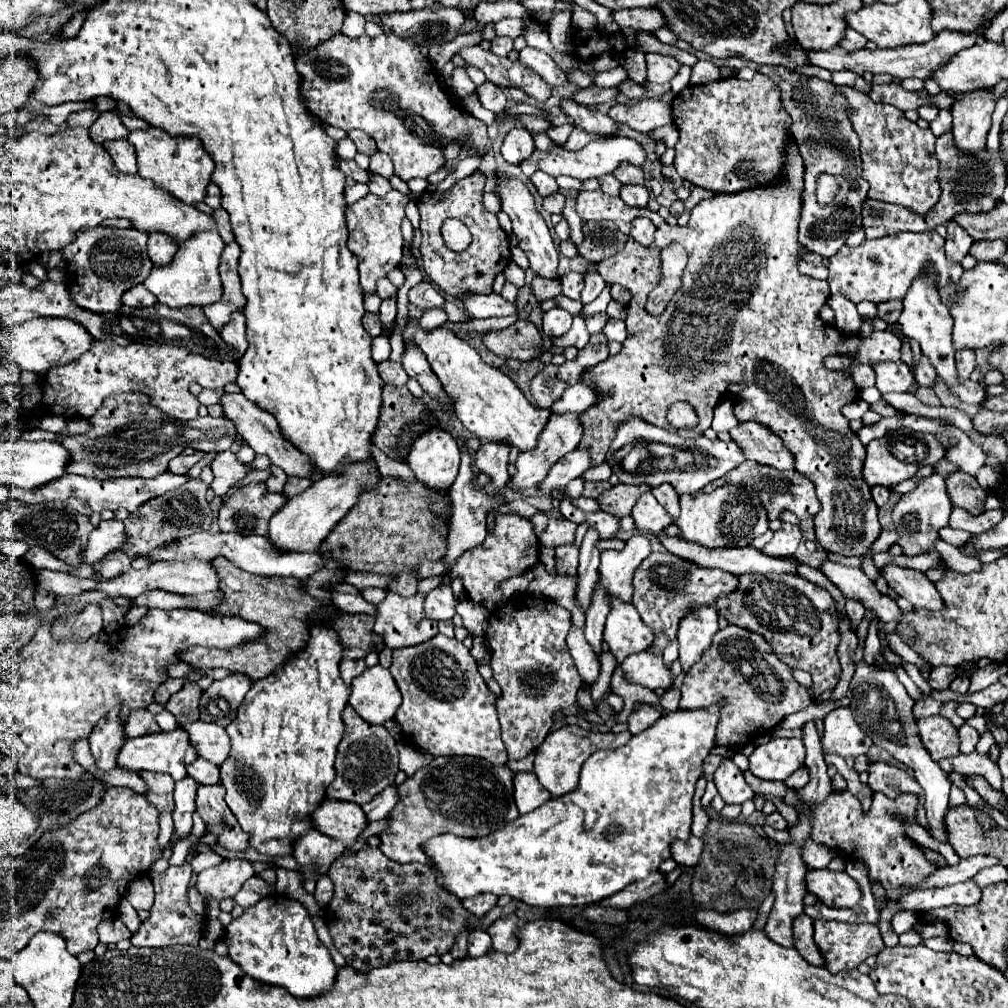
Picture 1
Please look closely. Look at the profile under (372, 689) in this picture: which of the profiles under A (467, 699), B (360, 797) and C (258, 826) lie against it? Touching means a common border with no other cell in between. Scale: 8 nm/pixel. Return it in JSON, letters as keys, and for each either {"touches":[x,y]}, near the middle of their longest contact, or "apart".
{"A":{"touches":[398,690]},"B":{"touches":[362,717]},"C":{"touches":[349,694]}}

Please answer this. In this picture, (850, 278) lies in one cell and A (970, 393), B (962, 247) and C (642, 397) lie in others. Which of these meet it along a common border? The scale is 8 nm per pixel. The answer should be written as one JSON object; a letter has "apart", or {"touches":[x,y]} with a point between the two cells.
{"A":{"touches":[938,289]},"B":{"touches":[946,255]},"C":{"touches":[828,286]}}

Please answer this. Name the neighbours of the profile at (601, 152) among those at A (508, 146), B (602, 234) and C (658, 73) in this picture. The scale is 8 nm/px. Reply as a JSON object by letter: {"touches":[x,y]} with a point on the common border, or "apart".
{"A":{"touches":[528,157]},"B":"apart","C":"apart"}

